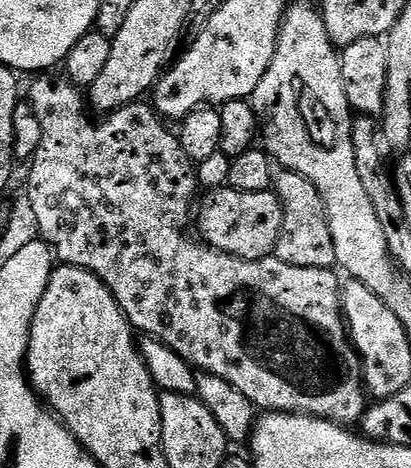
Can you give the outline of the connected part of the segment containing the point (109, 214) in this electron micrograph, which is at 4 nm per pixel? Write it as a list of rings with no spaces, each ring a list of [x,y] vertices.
[[[42,74],[31,80],[34,81],[31,82],[30,88],[28,84],[28,103],[40,122],[42,133],[40,146],[29,165],[31,168],[30,177],[26,180],[26,196],[30,199],[30,212],[34,215],[35,226],[38,227],[37,235],[53,250],[55,257],[63,265],[83,268],[96,274],[96,278],[100,278],[100,282],[108,286],[112,298],[116,298],[120,310],[128,318],[135,333],[164,342],[164,346],[176,350],[176,354],[180,354],[180,358],[187,360],[191,368],[198,372],[211,372],[216,374],[216,378],[224,378],[224,382],[232,382],[232,386],[236,386],[236,390],[240,390],[244,398],[252,401],[255,409],[298,412],[301,416],[315,416],[343,426],[357,425],[366,413],[368,393],[364,383],[362,359],[358,357],[357,350],[350,342],[350,334],[346,331],[346,319],[342,317],[339,273],[328,268],[288,266],[288,262],[280,262],[275,255],[265,256],[262,260],[237,260],[234,256],[209,248],[193,235],[190,237],[186,231],[189,228],[191,231],[196,201],[200,196],[200,185],[195,179],[196,164],[181,148],[179,137],[166,129],[167,121],[154,111],[153,103],[126,104],[123,108],[117,108],[94,121],[95,117],[88,111],[83,93],[69,80],[57,80],[54,74]]]

